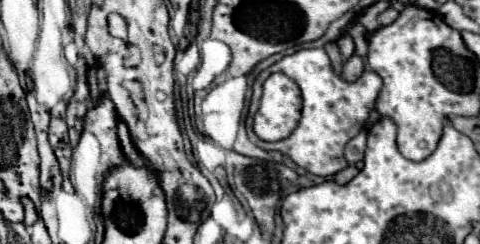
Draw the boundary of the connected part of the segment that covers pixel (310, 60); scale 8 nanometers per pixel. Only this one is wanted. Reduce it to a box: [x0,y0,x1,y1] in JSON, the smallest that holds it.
[247,49,383,177]

